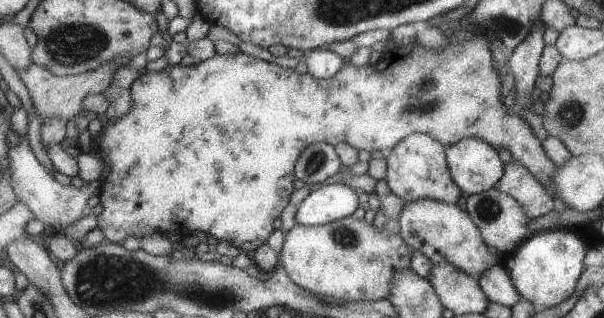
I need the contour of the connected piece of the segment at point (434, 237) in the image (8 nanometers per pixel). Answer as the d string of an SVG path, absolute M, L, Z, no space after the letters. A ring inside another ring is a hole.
M420 199L402 206L399 212L400 235L414 251L422 253L434 266L452 265L466 276L476 278L493 266L500 264L498 257L490 253L490 245L484 242L482 233L471 217L458 205L444 204L430 199Z

